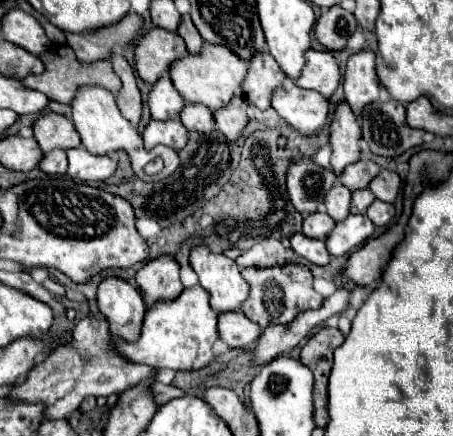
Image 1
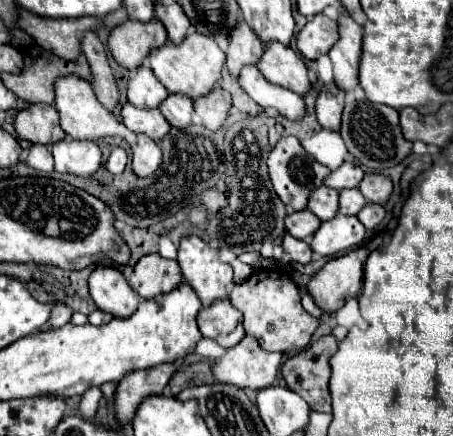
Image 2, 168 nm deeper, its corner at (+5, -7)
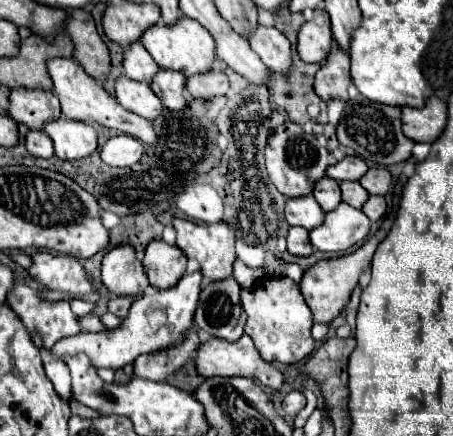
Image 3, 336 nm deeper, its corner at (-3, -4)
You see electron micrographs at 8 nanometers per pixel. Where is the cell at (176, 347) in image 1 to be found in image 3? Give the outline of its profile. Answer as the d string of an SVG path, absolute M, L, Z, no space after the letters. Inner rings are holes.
M199 272L185 274L177 286L169 290L157 290L153 294L145 294L133 302L129 308L127 318L117 326L117 328L107 328L103 332L79 332L69 338L61 338L55 342L55 346L49 350L57 358L65 356L77 356L77 354L87 354L91 364L99 368L113 368L119 370L127 364L133 364L137 356L141 354L155 354L163 352L171 346L177 346L185 340L187 332L193 326L195 310L199 304L199 294L201 294L201 282L203 276Z

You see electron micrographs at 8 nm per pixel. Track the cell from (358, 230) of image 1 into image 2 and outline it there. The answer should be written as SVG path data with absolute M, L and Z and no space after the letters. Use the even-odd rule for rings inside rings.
M337 213L335 219L323 221L321 227L315 231L311 249L327 257L339 255L361 245L363 235L365 235L365 227L357 217L347 217L343 213Z

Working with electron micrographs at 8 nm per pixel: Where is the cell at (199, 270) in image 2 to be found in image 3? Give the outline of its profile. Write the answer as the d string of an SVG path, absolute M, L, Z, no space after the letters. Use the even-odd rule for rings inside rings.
M173 220L177 230L177 246L185 252L189 260L197 260L201 264L201 274L211 282L219 282L233 276L233 262L235 262L235 232L225 224L195 224L189 220Z

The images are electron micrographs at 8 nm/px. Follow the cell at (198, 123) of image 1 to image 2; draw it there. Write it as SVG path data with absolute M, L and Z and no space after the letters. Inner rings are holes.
M169 95L161 105L161 113L165 119L179 129L185 129L191 123L191 113L193 113L193 101L187 99L187 95Z

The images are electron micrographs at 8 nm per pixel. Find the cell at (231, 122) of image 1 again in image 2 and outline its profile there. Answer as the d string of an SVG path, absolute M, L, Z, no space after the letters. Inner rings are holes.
M215 87L211 91L211 95L205 95L203 99L193 99L193 107L195 107L195 113L199 117L199 121L211 129L211 131L217 131L227 115L229 115L229 107L231 107L231 95L221 89L221 87Z

